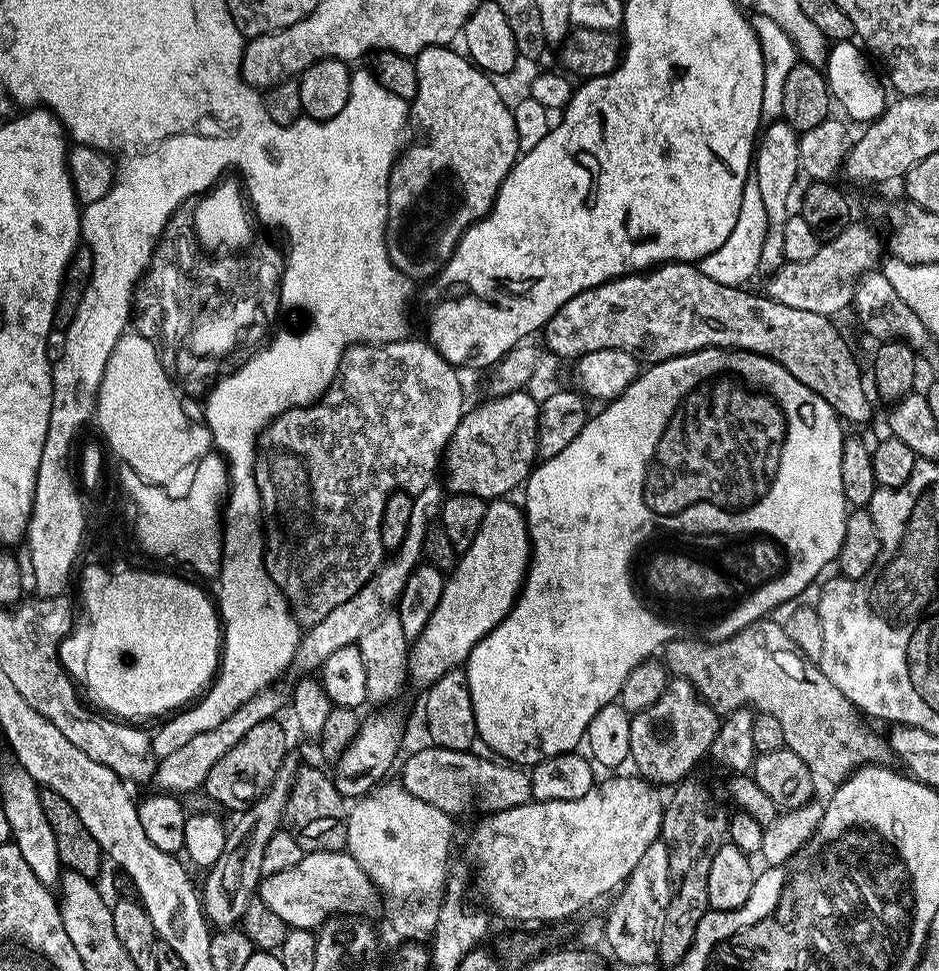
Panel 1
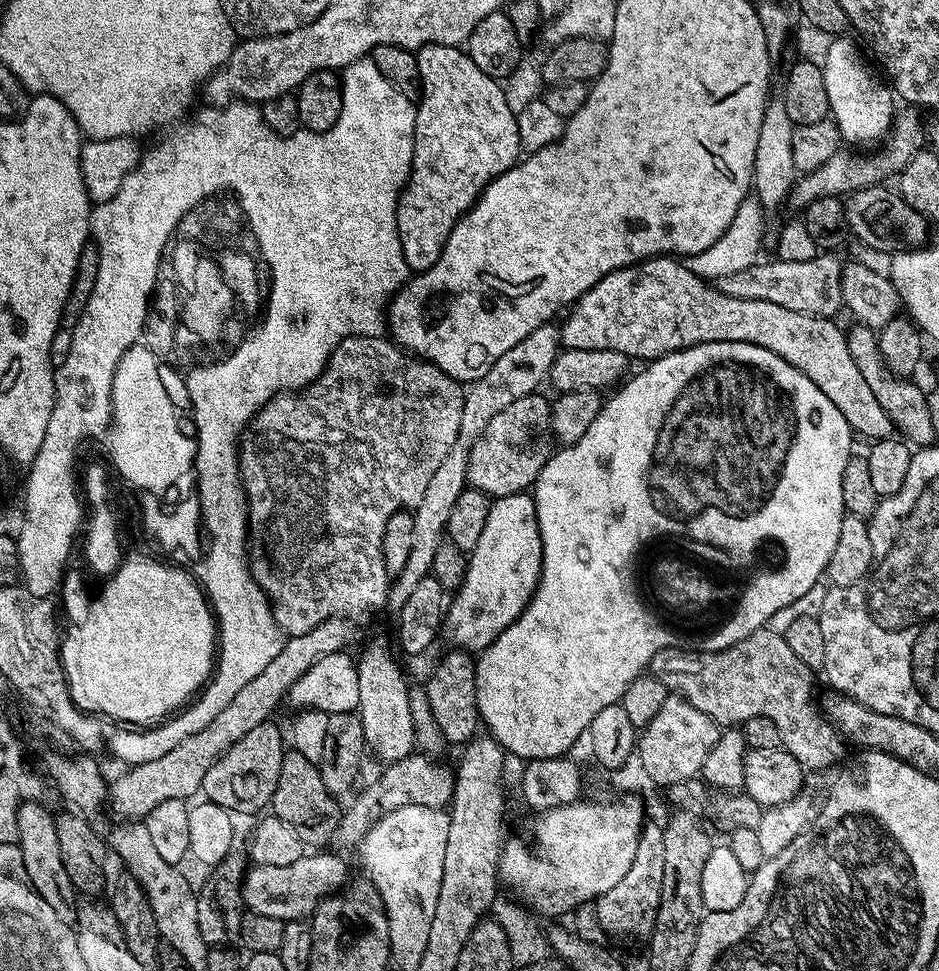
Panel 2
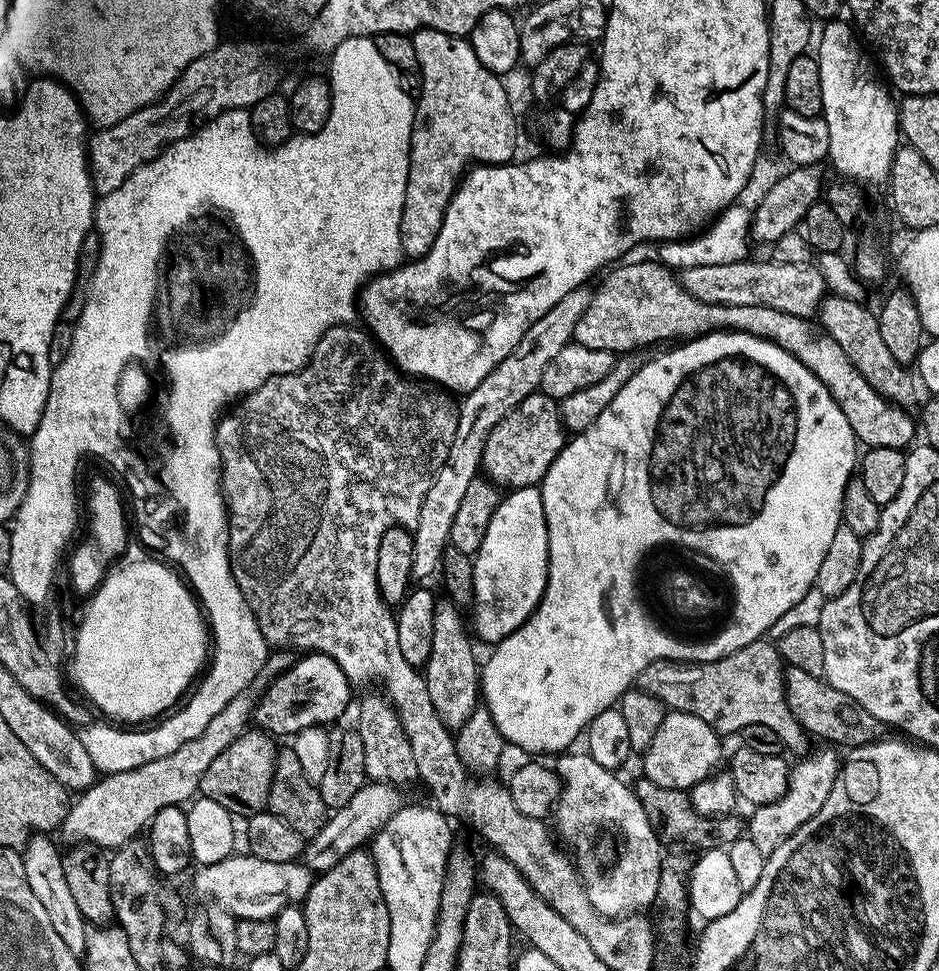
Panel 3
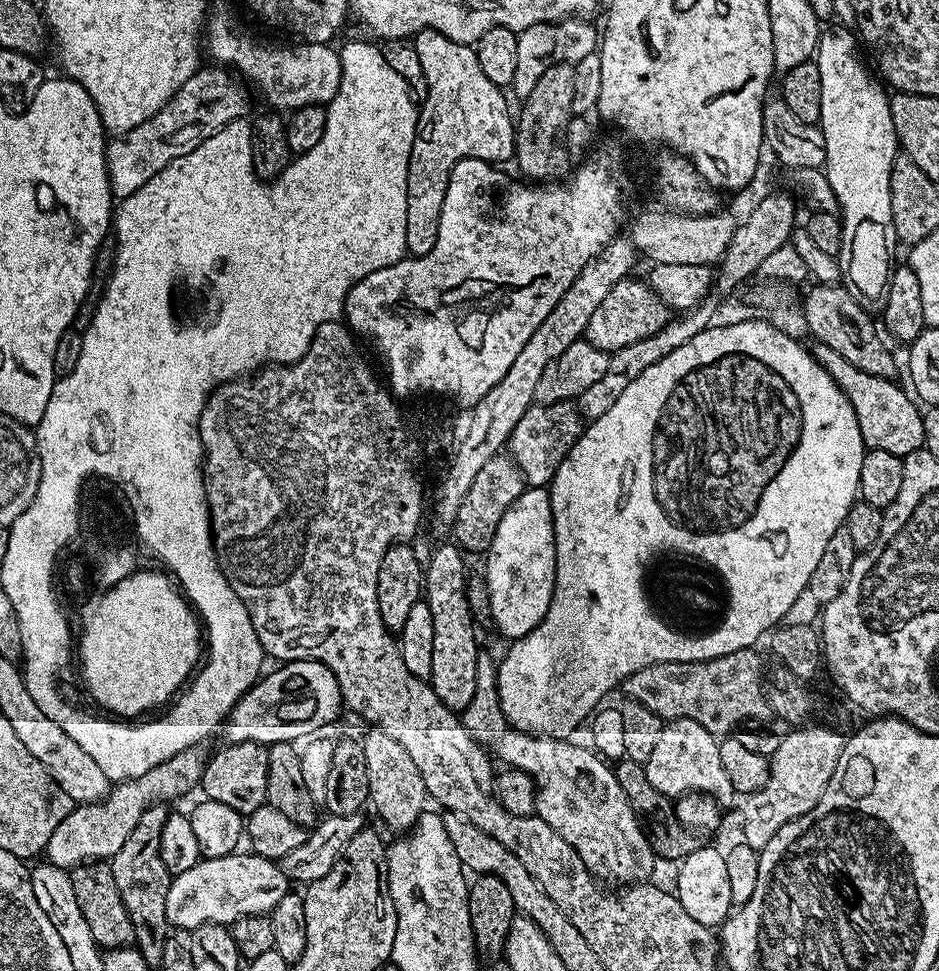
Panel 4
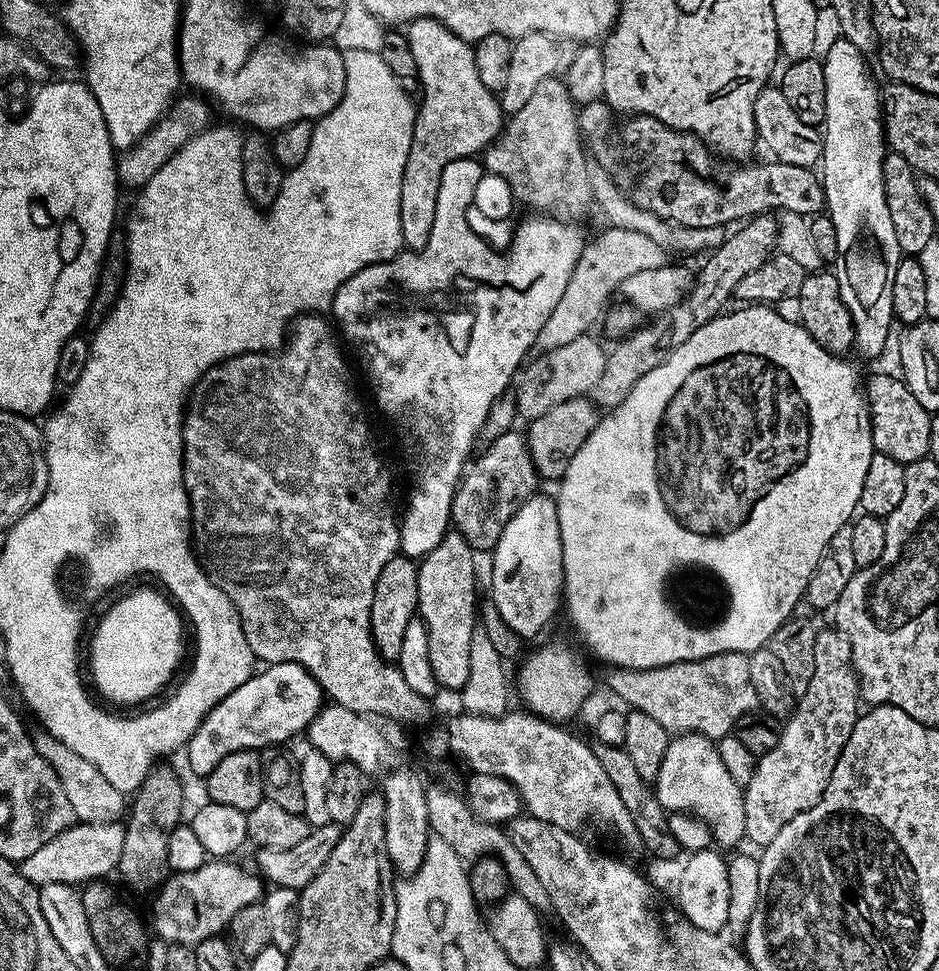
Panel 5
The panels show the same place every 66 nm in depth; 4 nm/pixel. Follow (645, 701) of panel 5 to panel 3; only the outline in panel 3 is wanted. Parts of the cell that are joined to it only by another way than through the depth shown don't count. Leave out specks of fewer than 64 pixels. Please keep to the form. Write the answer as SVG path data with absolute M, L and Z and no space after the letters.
M767 634L752 636L742 646L717 656L659 656L650 661L642 670L638 687L644 692L654 694L663 702L665 709L694 714L694 718L702 718L717 734L724 732L739 733L746 726L770 726L774 734L778 734L781 745L795 754L800 754L809 747L810 737L804 727L794 718L790 706L784 697L784 680L793 672L786 654L782 650L779 639Z

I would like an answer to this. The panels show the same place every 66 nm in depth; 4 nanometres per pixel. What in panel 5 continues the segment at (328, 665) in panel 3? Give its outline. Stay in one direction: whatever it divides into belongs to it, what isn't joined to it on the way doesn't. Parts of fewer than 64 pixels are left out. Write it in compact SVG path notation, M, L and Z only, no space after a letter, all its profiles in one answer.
M274 663L267 665L262 672L253 673L242 686L238 686L233 693L224 696L218 706L210 710L198 730L188 740L184 750L191 770L206 778L208 774L222 762L228 754L237 753L238 750L250 749L252 751L268 750L275 746L282 746L290 738L307 731L313 718L318 715L324 706L326 696L321 685L313 676L298 663Z

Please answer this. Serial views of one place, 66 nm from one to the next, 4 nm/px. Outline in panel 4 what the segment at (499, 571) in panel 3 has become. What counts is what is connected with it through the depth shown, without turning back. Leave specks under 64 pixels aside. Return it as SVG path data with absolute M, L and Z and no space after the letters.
M525 487L524 493L502 514L498 530L494 530L492 545L486 553L488 561L484 564L484 580L488 583L486 607L492 612L495 631L505 636L505 641L520 640L530 630L534 630L546 618L556 585L556 539L552 521L552 497L547 487Z

